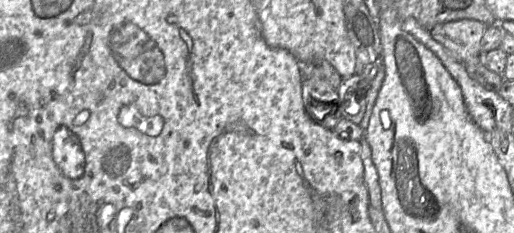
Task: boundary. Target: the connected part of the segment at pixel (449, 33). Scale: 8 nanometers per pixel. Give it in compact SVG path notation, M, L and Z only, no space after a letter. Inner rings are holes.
M471 19L441 23L429 32L453 57L465 62L481 57L480 42L489 26Z

